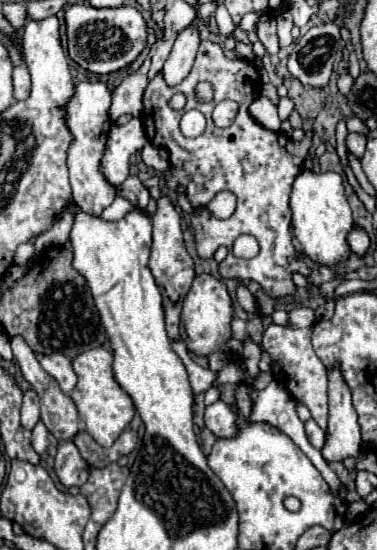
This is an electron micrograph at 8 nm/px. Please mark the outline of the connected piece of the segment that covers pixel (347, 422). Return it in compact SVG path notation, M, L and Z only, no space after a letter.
M339 367L329 369L327 377L329 377L329 429L321 453L327 461L359 457L361 429L351 401L351 389Z

